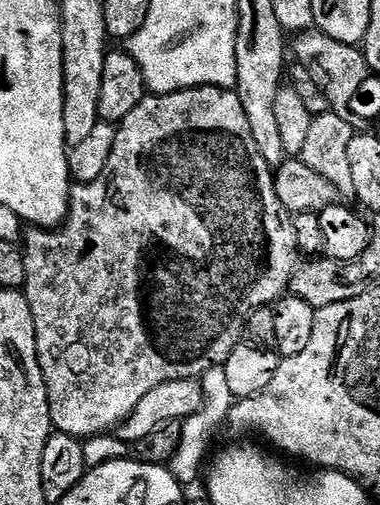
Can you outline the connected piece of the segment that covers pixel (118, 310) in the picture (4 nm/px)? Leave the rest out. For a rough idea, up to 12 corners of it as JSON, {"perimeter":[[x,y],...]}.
{"perimeter":[[235,90],[145,94],[23,236],[52,426],[200,379],[296,272]]}

